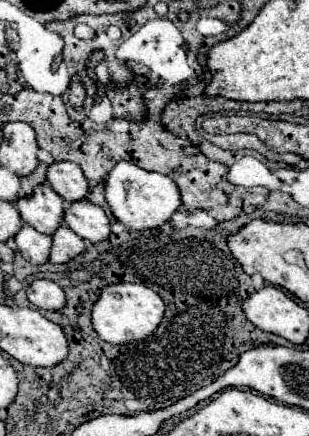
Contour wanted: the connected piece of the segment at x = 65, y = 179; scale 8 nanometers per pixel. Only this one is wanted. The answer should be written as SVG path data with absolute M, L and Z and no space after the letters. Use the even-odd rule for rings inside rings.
M54 161L52 165L48 165L46 179L52 185L52 189L66 201L84 199L88 193L86 177L76 163Z

